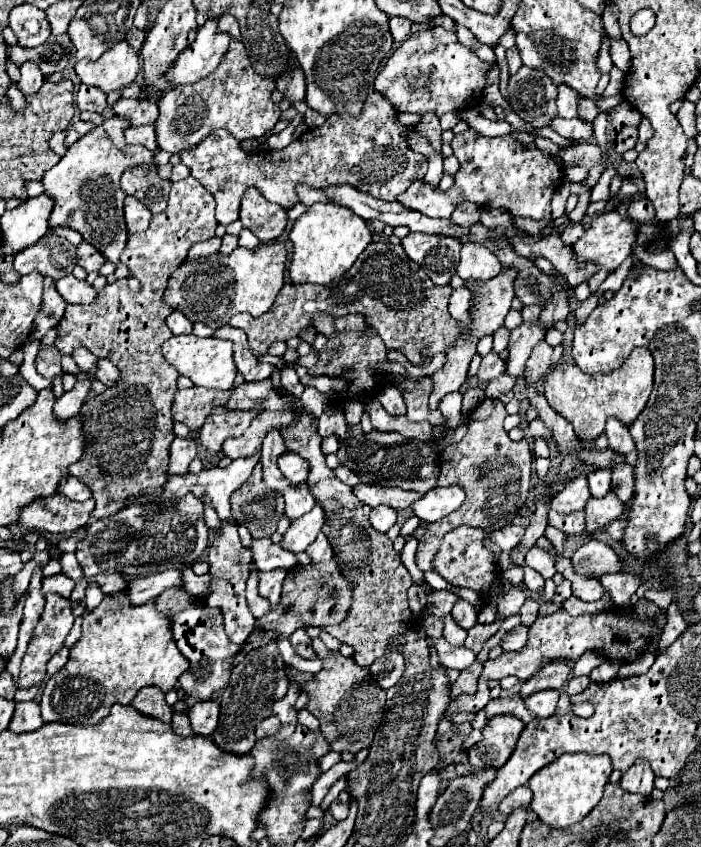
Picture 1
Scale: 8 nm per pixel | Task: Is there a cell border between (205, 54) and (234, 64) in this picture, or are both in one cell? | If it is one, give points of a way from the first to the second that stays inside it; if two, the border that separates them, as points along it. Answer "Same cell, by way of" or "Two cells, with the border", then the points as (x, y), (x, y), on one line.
Two cells, with the border (198, 81), (212, 74), (217, 69), (217, 66), (220, 66), (220, 63), (224, 61), (225, 54), (229, 51), (230, 41), (233, 39)

